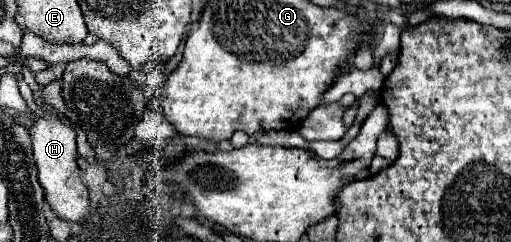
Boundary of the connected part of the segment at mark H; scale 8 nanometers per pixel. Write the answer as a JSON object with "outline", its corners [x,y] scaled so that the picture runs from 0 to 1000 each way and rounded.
{"outline":[[[86,459],[86,483],[74,483],[67,517],[59,525],[59,566],[63,566],[63,616],[67,616],[67,665],[74,682],[74,723],[78,723],[78,764],[90,789],[90,822],[98,855],[110,872],[110,888],[125,913],[137,921],[157,921],[168,905],[172,864],[176,864],[176,789],[160,756],[153,723],[153,682],[149,682],[149,550],[133,517],[125,483],[106,483]]]}

